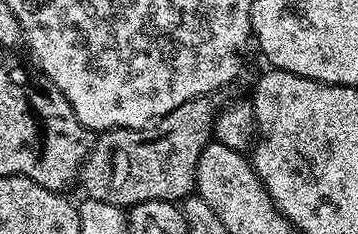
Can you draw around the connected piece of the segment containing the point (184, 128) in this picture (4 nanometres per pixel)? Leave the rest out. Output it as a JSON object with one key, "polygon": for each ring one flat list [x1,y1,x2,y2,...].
{"polygon":[[201,95,191,101,183,101,179,109,171,109,162,119,140,129,117,127,113,131,103,131,96,136,85,166,81,168,80,186,85,186,84,194,95,201,110,203,128,209,143,201,181,201,194,194,197,185,197,162,203,149,213,139,213,122,219,110,216,98]]}

